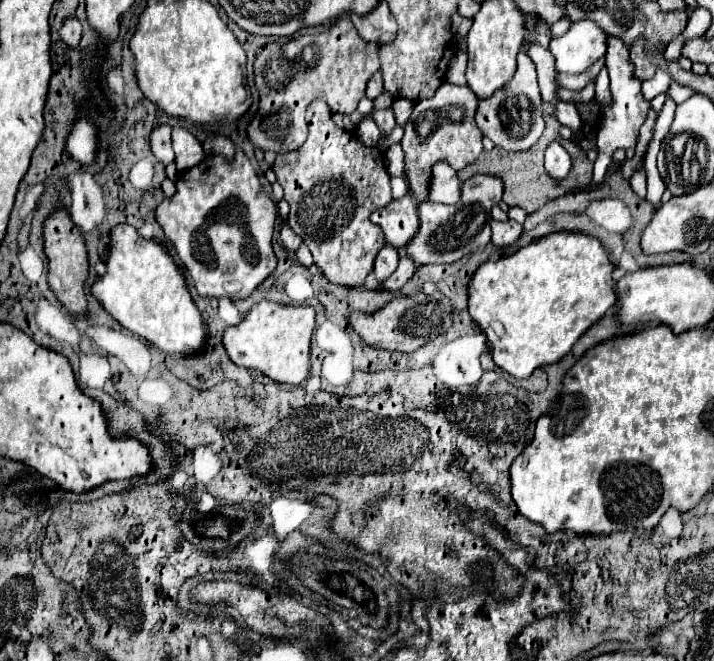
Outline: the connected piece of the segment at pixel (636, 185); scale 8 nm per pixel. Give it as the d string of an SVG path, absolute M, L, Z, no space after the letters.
M645 172L633 174L631 180L629 180L629 184L631 184L633 192L635 192L639 198L645 198L645 186L647 186L647 182L645 182Z

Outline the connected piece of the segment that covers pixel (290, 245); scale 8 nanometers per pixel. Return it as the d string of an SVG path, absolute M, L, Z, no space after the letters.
M283 224L281 226L281 240L283 240L283 244L285 244L285 248L287 250L291 250L291 252L295 252L297 248L299 248L299 244L303 242L287 224Z

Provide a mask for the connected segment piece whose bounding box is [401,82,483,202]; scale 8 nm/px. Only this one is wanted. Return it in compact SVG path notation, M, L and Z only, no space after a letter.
M443 82L435 96L427 98L427 100L419 100L419 104L415 104L411 118L405 124L405 136L401 140L403 150L405 150L405 174L411 180L411 188L415 192L415 200L417 202L425 202L427 200L427 192L429 192L429 174L431 174L431 166L439 160L449 162L453 168L461 170L465 166L469 166L471 162L477 160L477 156L481 154L483 146L481 146L481 132L479 126L475 124L475 108L477 108L477 96L475 92L471 92L471 88L467 86L457 86L457 84L449 84Z

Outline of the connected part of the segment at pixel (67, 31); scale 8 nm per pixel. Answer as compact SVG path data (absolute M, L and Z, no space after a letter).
M75 16L69 18L69 20L65 20L65 24L61 26L59 34L61 34L61 40L63 40L67 46L77 48L79 42L81 42L81 34L83 34L83 30L81 30L81 22L79 22Z

